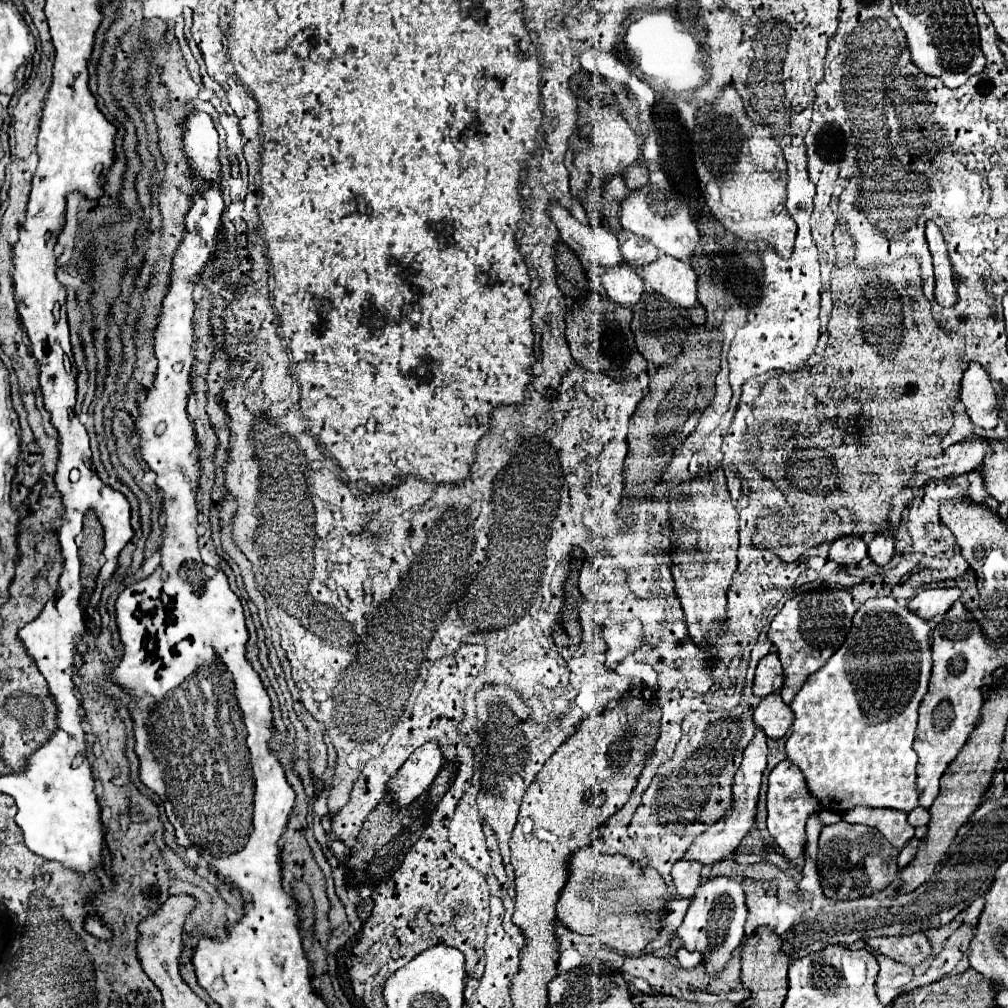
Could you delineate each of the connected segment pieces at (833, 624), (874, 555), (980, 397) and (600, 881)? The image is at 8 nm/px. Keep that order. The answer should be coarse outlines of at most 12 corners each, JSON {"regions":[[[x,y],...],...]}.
{"regions":[[[848,590],[788,600],[768,630],[784,666],[782,700],[844,644]],[[876,534],[868,554],[876,566],[886,566],[894,556],[894,538]],[[970,364],[962,378],[960,402],[984,430],[1000,418],[988,372]],[[586,846],[556,916],[636,954],[660,934],[656,870]]]}

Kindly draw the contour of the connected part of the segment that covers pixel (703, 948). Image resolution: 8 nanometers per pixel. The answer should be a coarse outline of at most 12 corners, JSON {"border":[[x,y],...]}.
{"border":[[718,876],[696,890],[678,936],[722,974],[744,940],[742,886]]}

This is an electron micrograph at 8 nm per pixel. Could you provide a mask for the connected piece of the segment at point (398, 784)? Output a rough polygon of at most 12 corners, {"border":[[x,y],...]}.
{"border":[[438,742],[416,748],[388,782],[396,806],[408,806],[438,776]]}

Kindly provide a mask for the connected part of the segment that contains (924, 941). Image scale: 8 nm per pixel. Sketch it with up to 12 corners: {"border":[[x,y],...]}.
{"border":[[924,934],[876,936],[866,944],[908,966],[932,954]]}

